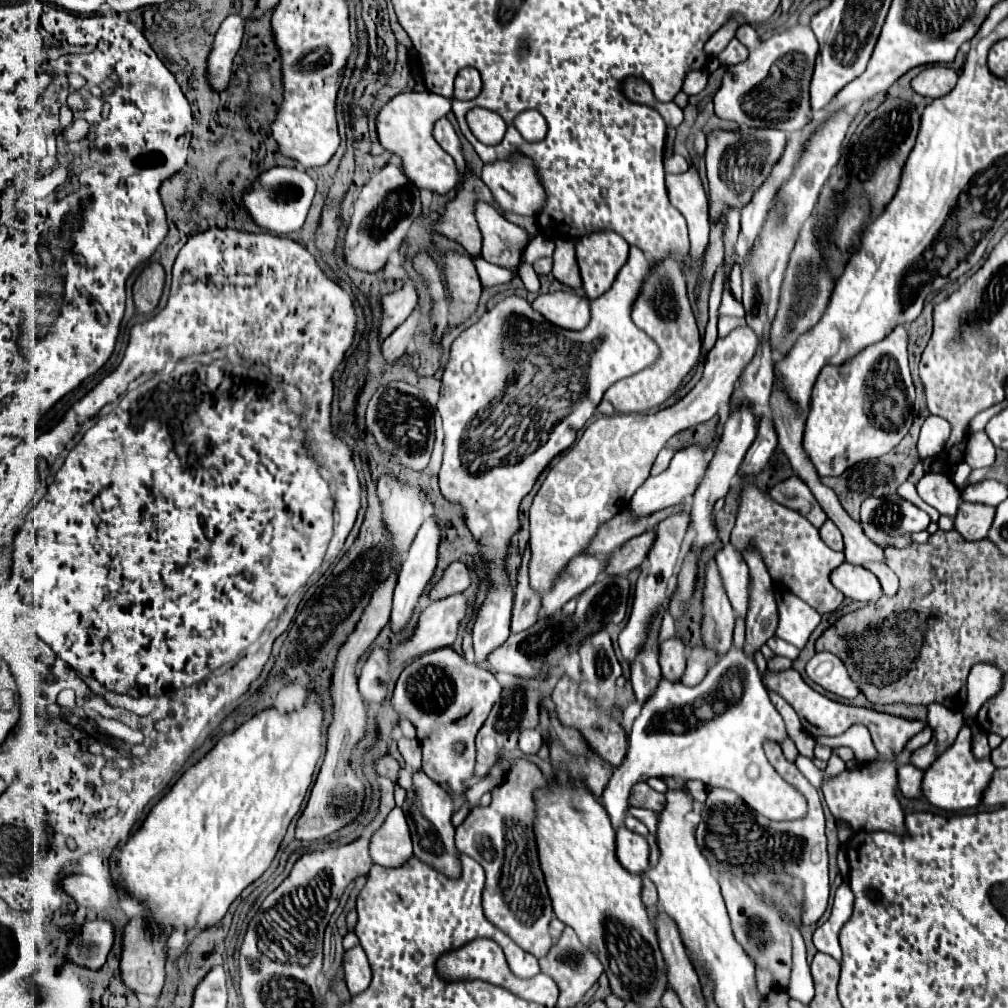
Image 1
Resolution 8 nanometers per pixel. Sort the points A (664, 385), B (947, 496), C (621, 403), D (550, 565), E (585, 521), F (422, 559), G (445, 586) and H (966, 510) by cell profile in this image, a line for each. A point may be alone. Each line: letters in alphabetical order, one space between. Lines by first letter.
A C
B
D E
F
G
H

